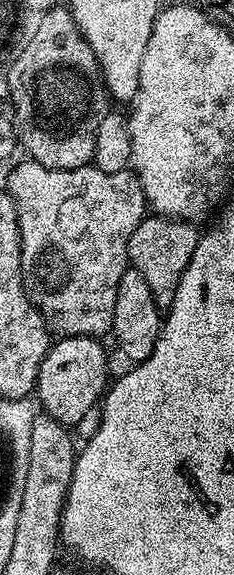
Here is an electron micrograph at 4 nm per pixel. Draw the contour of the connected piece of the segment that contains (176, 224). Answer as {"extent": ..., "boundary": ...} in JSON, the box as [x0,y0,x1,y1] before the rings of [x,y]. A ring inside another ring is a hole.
{"extent":[128,214,200,310],"boundary":[[[155,214],[145,215],[134,234],[130,234],[128,263],[138,270],[138,274],[142,274],[142,278],[146,278],[150,294],[154,294],[154,302],[161,310],[168,309],[174,302],[178,294],[178,282],[182,282],[182,274],[186,274],[186,266],[190,266],[190,258],[200,238],[197,225]]]}

